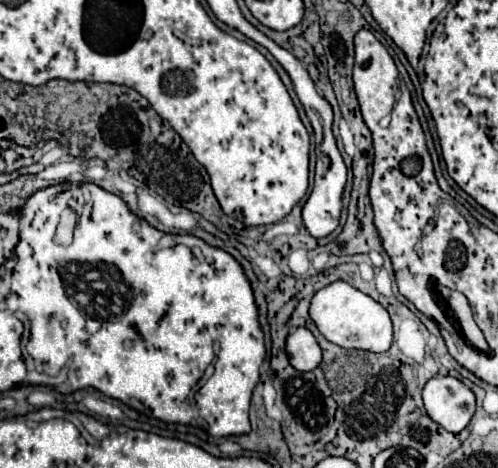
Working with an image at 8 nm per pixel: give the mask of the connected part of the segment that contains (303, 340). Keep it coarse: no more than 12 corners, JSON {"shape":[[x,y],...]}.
{"shape":[[308,328],[290,330],[286,354],[300,372],[322,360],[320,346]]}

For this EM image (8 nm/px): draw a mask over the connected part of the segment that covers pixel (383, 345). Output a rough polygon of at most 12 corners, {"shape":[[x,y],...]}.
{"shape":[[338,280],[320,288],[310,318],[342,348],[386,352],[388,312]]}

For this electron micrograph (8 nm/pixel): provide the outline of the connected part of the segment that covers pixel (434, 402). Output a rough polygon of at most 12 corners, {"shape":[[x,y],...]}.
{"shape":[[434,376],[422,390],[428,416],[462,432],[476,408],[470,388]]}

